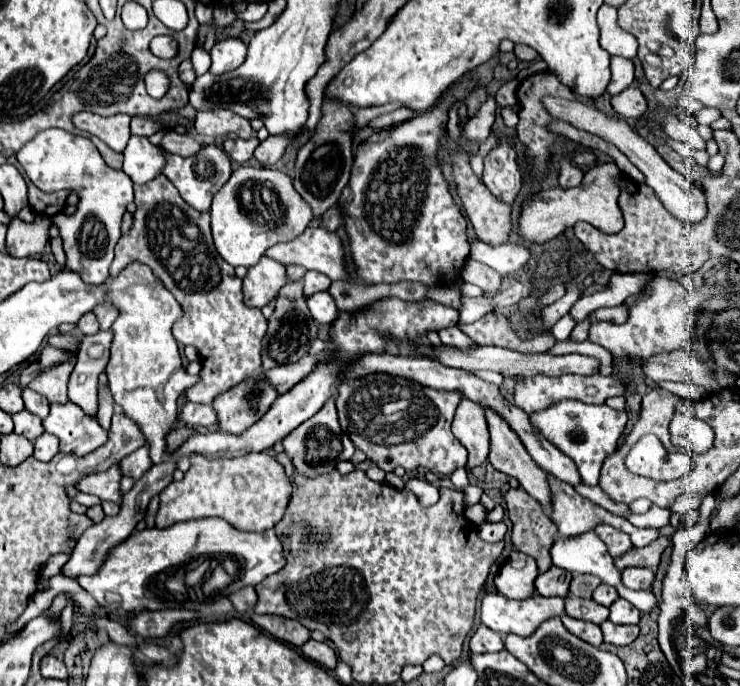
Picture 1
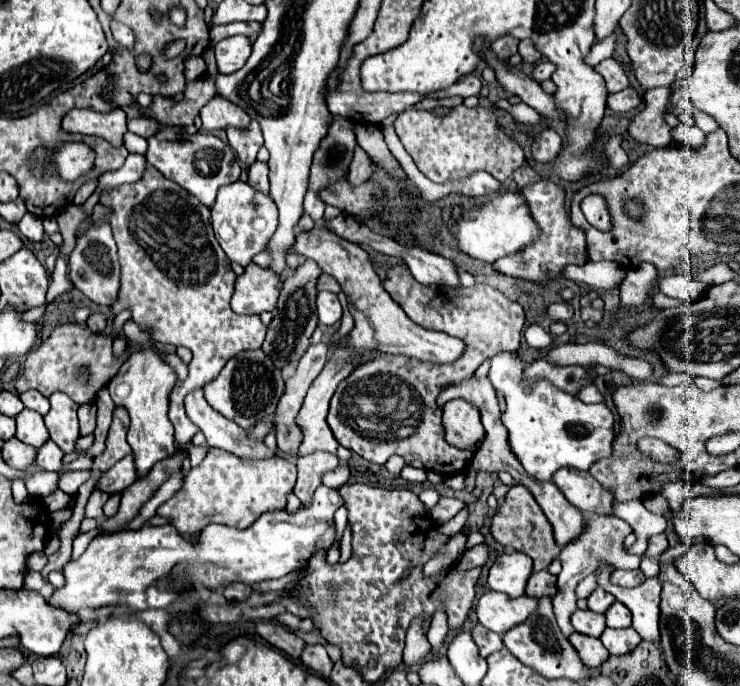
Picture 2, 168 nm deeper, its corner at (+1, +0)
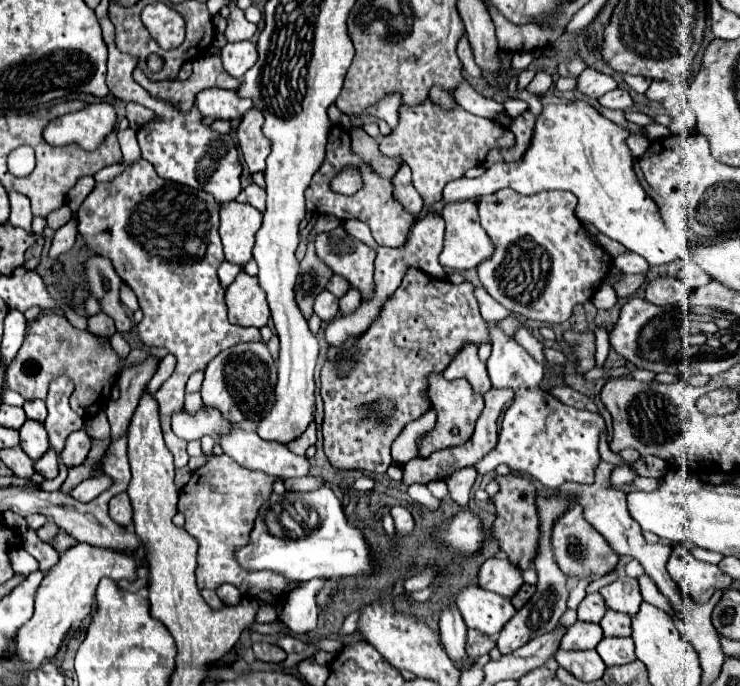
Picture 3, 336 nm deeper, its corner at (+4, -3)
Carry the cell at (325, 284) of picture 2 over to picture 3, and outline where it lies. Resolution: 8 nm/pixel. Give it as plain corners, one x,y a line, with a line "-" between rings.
331,276
329,284
327,284
327,290
329,290
331,294
335,294
337,298
341,298
341,296
349,290
349,284
347,284
347,280
343,280
343,278
339,278
339,276

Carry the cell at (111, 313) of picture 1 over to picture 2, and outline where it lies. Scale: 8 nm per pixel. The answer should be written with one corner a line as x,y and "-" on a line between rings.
146,163
140,181
104,189
100,205
112,213
98,219
96,225
110,223
122,267
120,297
110,309
120,313
130,307
132,319
140,329
152,331
154,343
184,345
192,351
188,377
184,381
178,379
170,391
170,421
174,425
176,449
182,451
198,433
198,427
184,413
184,397
212,381
236,353
260,349
266,327
258,315
236,315
230,309
236,275
214,237
210,209
178,183
168,181

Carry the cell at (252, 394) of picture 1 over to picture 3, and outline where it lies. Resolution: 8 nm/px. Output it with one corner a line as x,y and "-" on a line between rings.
263,342
237,344
233,348
223,350
215,356
205,368
205,380
201,388
203,404
209,408
219,408
227,420
239,424
243,420
259,422
273,408
275,400
275,380
277,380
277,364
273,362
267,346

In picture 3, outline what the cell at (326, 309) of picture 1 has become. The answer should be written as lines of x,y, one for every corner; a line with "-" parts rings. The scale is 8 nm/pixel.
323,290
323,292
315,298
315,314
317,314
323,322
331,322
331,320
339,314
339,298
333,296
331,292

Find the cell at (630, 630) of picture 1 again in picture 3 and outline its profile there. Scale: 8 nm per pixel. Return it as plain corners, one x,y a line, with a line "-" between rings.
629,636
627,638
603,638
597,646
597,652
607,666
629,664
635,660
635,646

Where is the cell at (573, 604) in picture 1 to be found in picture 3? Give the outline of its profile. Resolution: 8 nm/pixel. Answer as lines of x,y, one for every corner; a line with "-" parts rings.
575,622
563,636
561,648
563,650
591,650
601,642
601,638
603,638
603,632
599,624

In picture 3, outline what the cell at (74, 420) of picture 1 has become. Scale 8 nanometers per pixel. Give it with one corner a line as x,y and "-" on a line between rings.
65,376
57,378
49,386
49,396
47,396
47,418
45,418
45,430
49,434
51,448
59,454
65,448
65,442
71,432
83,428
83,418
77,416
71,406
69,406
69,394
73,392
73,382

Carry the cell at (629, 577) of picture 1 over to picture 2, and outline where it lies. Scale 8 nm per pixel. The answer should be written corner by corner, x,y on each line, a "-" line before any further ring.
614,569
612,575
610,575
610,583
620,585
620,587
638,587
638,585
642,585
644,579
646,579
646,577
642,575
640,569
634,569
634,571

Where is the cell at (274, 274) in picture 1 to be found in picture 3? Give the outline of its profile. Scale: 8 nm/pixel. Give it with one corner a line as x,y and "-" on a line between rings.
243,270
235,278
235,282
227,288
225,304
229,308
231,324
261,328
269,320
265,292
259,288
257,278
249,276

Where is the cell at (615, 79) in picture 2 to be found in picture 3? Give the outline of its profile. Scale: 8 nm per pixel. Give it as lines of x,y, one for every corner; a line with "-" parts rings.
585,68
577,78
577,90
589,98
601,98
605,92
615,90
617,86
619,84
611,76
593,68

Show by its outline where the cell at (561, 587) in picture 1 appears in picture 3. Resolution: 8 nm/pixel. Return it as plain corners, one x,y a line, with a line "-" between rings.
523,584
523,586
519,588
519,592
511,598
511,604
519,610
519,608
521,608
533,594
535,594
535,586
531,586
531,584

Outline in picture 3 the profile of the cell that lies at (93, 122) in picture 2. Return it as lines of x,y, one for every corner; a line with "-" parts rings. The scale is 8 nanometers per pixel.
99,102
89,104
75,114
51,120
43,130
43,138
53,146
67,146
75,142
83,150
95,150
115,130
115,124
117,114
113,106

